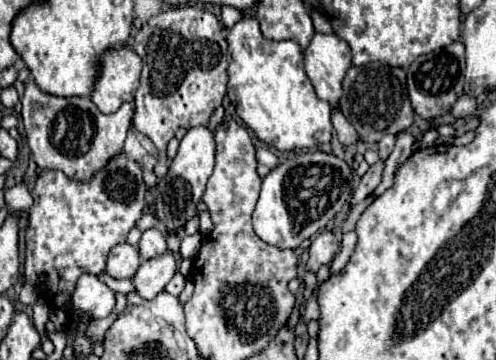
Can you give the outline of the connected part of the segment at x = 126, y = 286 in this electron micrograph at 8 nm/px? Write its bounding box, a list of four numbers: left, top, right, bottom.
[98,273,135,294]

